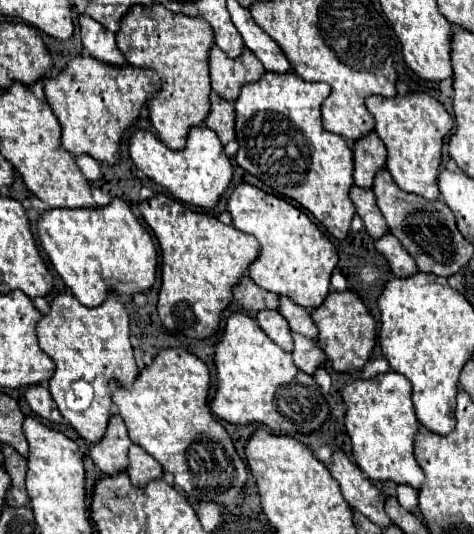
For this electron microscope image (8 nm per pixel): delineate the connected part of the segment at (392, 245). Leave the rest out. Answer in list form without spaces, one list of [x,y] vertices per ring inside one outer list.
[[[385,235],[375,241],[375,247],[379,253],[383,253],[387,257],[395,277],[411,277],[413,273],[419,271],[413,257],[405,251],[405,247],[401,245],[401,241],[397,241],[397,237]]]

